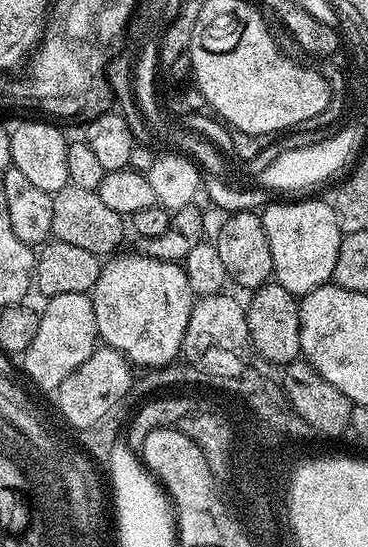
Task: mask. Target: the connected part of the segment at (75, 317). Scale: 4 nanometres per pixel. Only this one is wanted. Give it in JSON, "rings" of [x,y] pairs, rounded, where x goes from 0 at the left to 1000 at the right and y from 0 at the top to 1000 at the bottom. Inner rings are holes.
{"rings":[[[198,536],[193,554],[171,554],[182,539],[149,539],[120,552],[122,565],[109,567],[106,607],[84,625],[84,634],[54,654],[52,667],[68,682],[111,711],[152,715],[266,636],[269,618],[258,590],[258,561],[242,536]]]}

